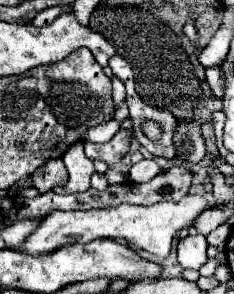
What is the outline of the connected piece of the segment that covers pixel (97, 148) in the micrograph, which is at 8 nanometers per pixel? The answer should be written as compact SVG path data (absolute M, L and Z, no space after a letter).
M119 130L109 142L105 144L85 144L85 156L87 158L99 158L107 164L115 164L119 162L127 152L129 152L129 142L131 136L125 130Z

